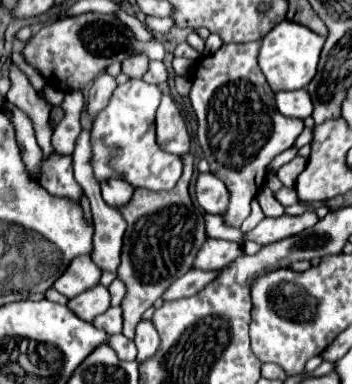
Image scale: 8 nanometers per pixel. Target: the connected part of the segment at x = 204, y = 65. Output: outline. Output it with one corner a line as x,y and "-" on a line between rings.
261,38
247,44
223,44
215,54
203,56
195,64
191,76
191,104
197,114
197,142
211,172
225,182
231,192
231,202
223,220
227,226
241,226
249,216
251,200
259,184
265,182
271,160
291,148
305,124
299,118
281,116
275,108
275,92
271,92
259,64

